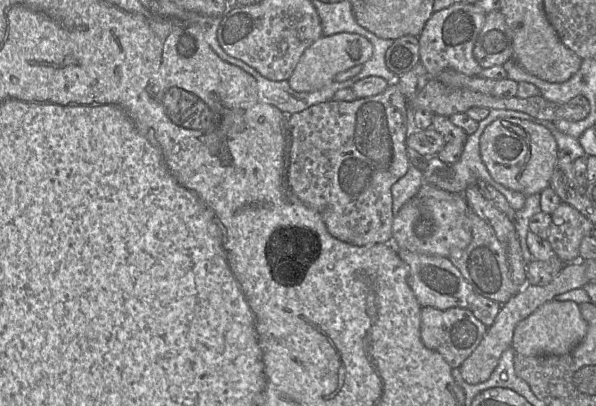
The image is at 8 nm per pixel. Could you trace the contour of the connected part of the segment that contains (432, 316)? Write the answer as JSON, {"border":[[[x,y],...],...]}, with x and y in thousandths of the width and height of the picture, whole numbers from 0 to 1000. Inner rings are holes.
{"border":[[[728,754],[706,756],[705,828],[710,847],[740,872],[755,904],[770,909],[773,894],[795,865],[817,813],[787,759],[757,756],[735,761]]]}

